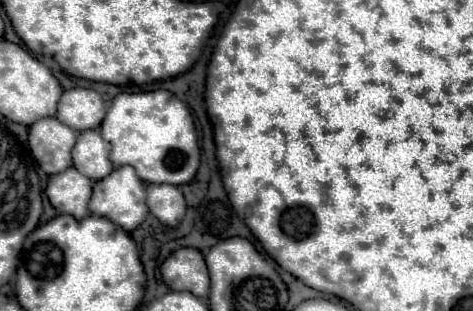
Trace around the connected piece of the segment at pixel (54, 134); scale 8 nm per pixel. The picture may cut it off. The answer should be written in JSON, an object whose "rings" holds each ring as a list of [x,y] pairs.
{"rings":[[[43,117],[29,127],[29,149],[47,175],[71,167],[71,147],[77,131],[59,123],[57,117]]]}

